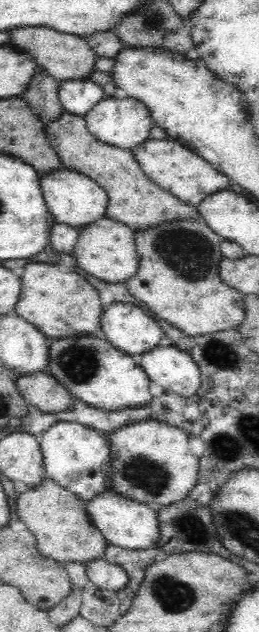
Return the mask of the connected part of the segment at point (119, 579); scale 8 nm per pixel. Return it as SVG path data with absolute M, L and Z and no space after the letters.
M104 558L84 562L85 576L100 589L120 590L128 584L128 575L122 567L110 564Z

